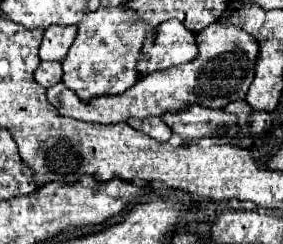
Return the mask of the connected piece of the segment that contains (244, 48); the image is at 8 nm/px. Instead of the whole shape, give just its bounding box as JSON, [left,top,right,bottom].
[47,22,259,122]

